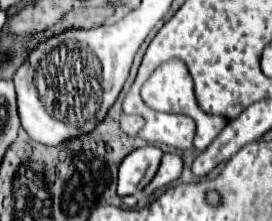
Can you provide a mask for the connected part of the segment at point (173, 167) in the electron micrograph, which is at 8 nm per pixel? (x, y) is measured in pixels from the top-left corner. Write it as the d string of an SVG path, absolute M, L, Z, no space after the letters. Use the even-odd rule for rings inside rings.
M165 153L163 159L161 159L159 171L157 171L157 175L153 177L153 181L147 185L145 193L151 193L151 191L155 191L155 189L159 189L159 187L165 187L165 185L173 183L175 179L179 179L181 171L183 171L183 161L181 161L181 157L177 157L177 155L173 155L173 153Z

